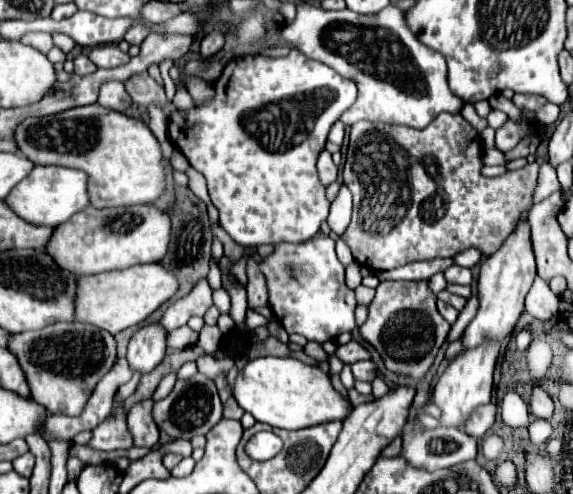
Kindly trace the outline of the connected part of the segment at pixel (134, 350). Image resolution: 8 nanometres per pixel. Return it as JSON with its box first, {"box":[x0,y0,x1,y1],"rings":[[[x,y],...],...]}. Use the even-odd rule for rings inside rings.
{"box":[128,324,166,374],"rings":[[[148,324],[140,328],[128,344],[128,364],[132,372],[148,374],[166,356],[166,332],[160,324]]]}

